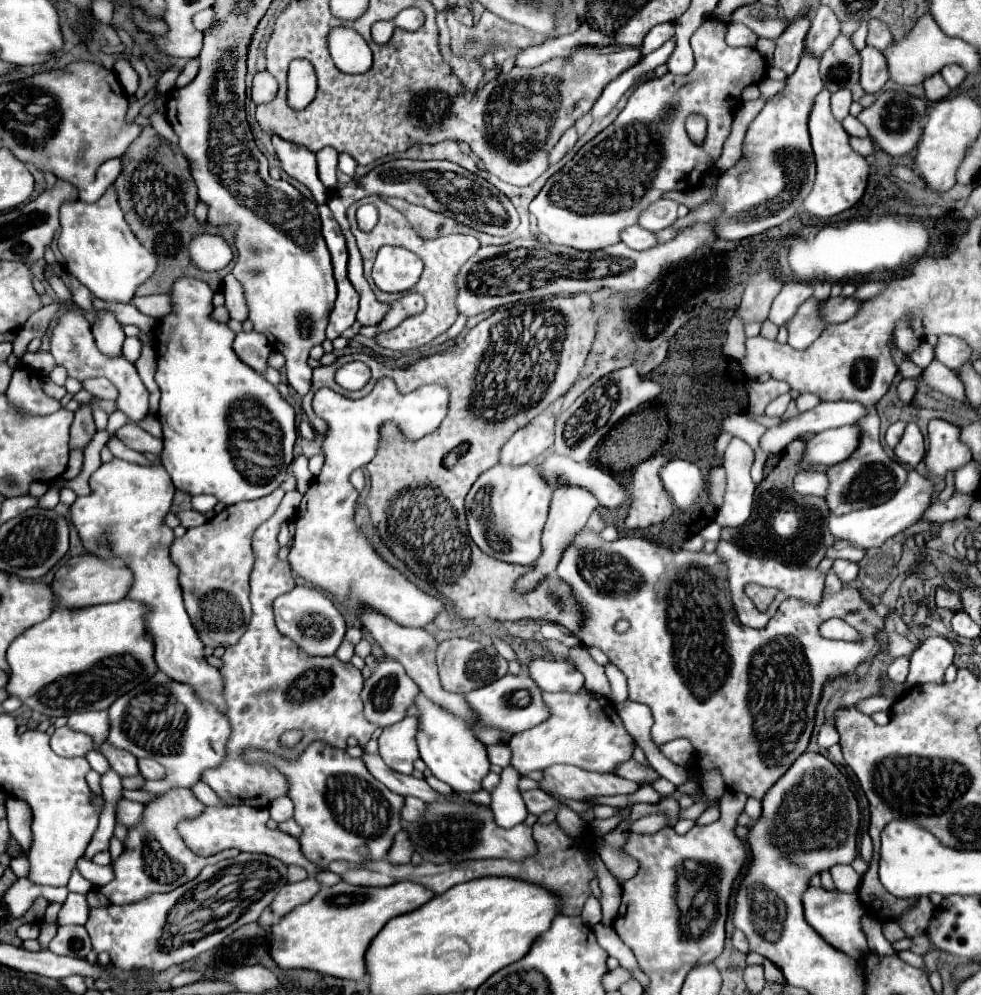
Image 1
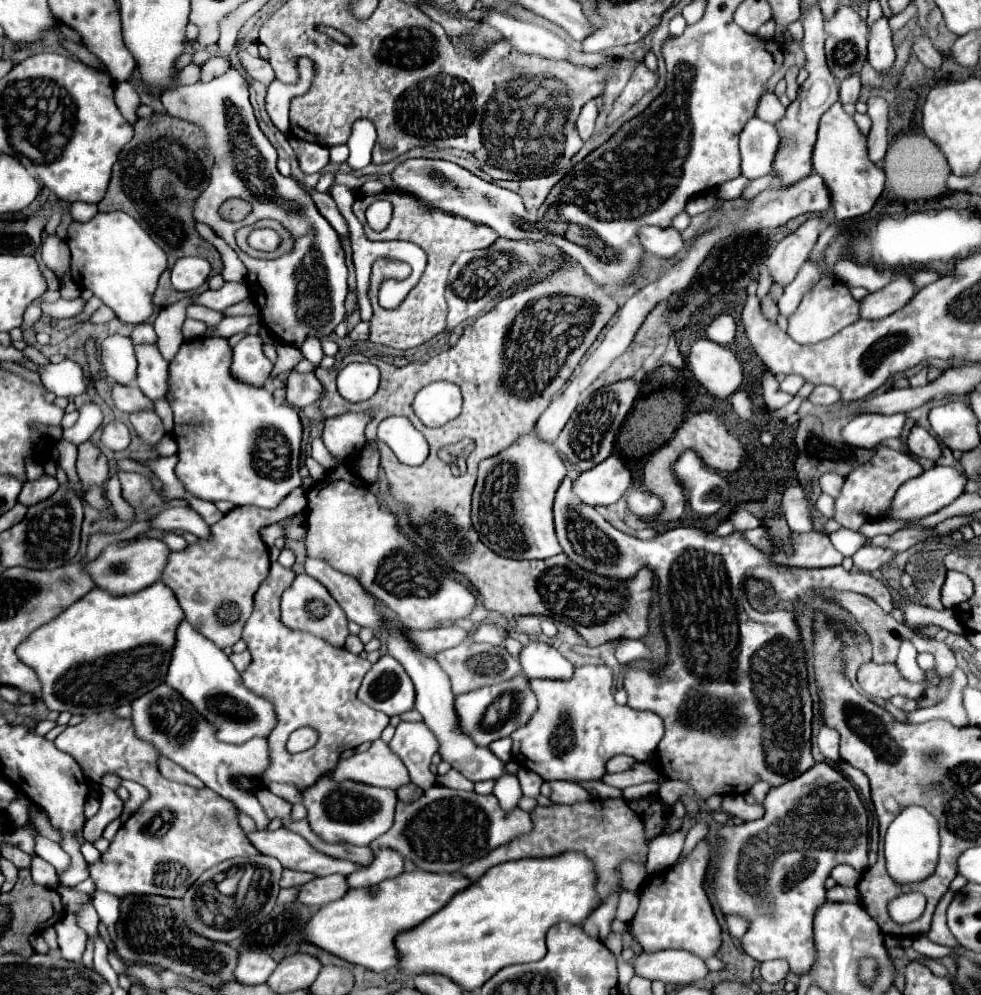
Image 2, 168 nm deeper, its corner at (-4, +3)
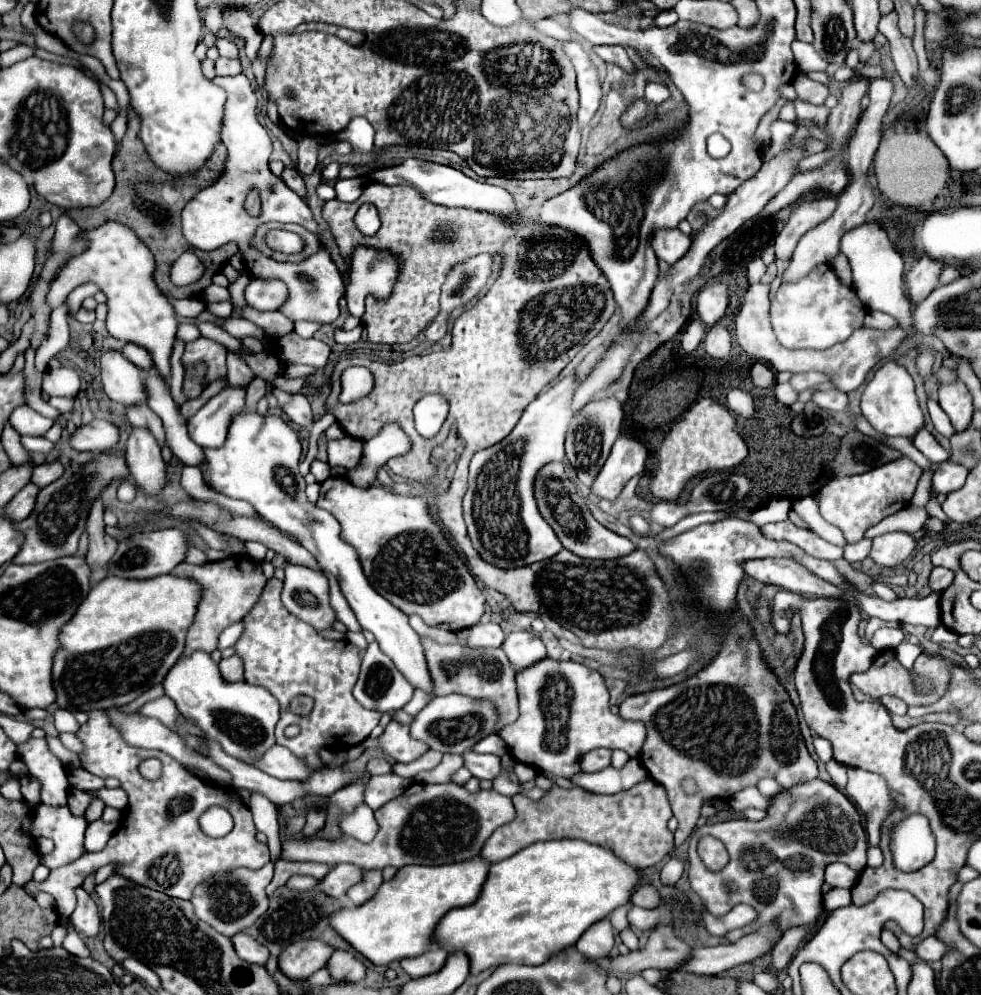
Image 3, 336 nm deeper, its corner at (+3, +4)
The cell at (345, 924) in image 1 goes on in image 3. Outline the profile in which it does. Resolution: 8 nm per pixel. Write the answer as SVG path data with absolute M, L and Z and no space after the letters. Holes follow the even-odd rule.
M481 855L463 863L437 867L407 865L399 869L391 881L383 883L377 895L365 905L331 915L331 927L375 965L389 965L391 961L417 957L433 947L435 927L447 911L477 901L489 867L491 863Z

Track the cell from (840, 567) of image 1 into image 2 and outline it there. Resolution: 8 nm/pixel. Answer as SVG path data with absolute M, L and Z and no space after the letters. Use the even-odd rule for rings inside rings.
M862 546L854 556L854 566L862 572L874 572L878 570L882 564L894 560L896 552L886 550L886 548L876 548L876 546Z

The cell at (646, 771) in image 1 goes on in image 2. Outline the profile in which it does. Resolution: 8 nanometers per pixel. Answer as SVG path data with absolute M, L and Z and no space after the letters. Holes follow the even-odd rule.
M614 756L614 758L610 758L608 760L608 764L606 764L606 770L608 772L626 772L626 770L630 770L630 768L634 768L634 764L636 764L636 760L632 758L632 756Z

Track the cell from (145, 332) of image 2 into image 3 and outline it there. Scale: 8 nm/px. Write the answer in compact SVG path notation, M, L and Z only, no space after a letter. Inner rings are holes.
M129 343L129 345L125 345L123 347L123 357L127 359L127 361L131 361L135 367L139 367L139 369L149 369L153 363L151 363L151 357L147 355L147 351L143 351L143 347L139 347L139 345L133 345L133 343Z

